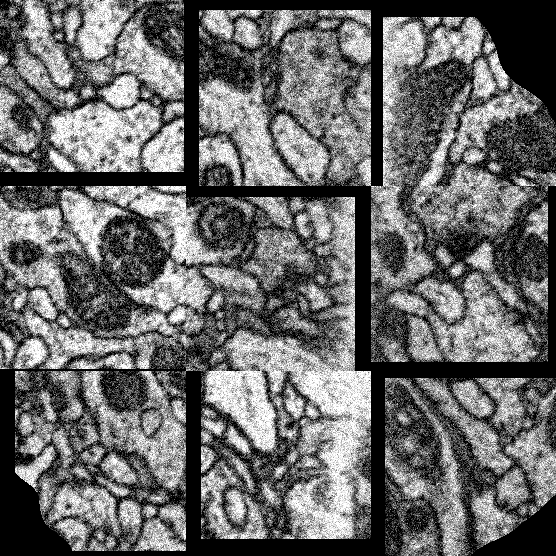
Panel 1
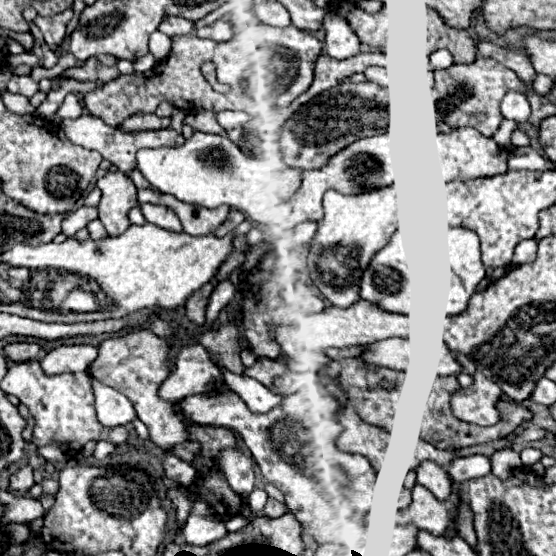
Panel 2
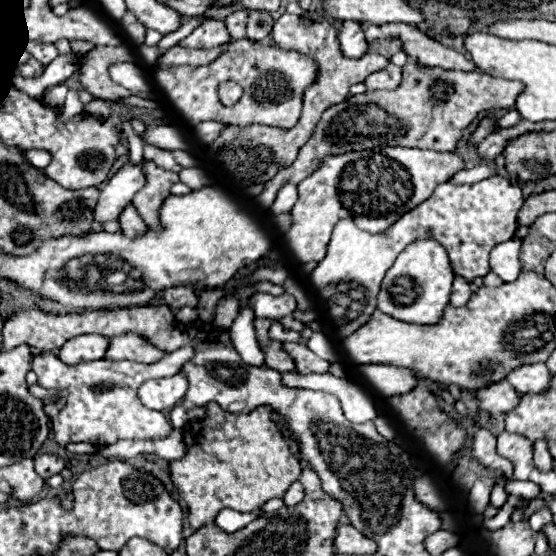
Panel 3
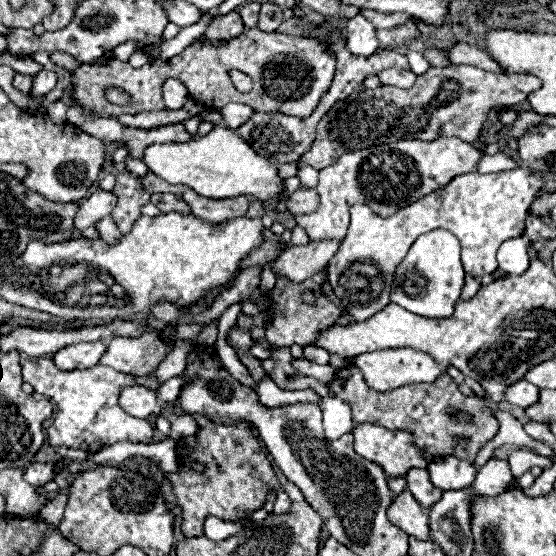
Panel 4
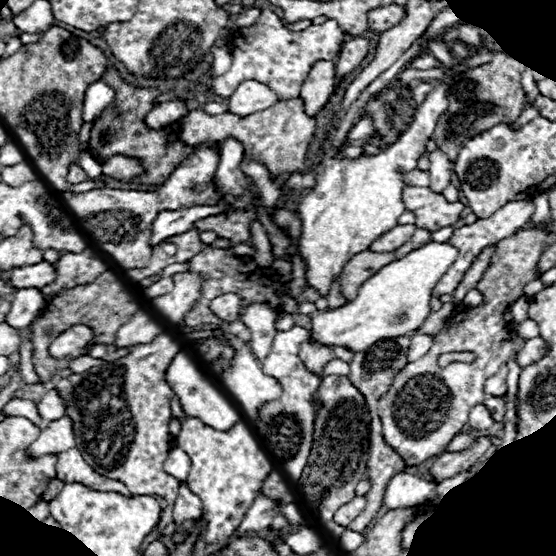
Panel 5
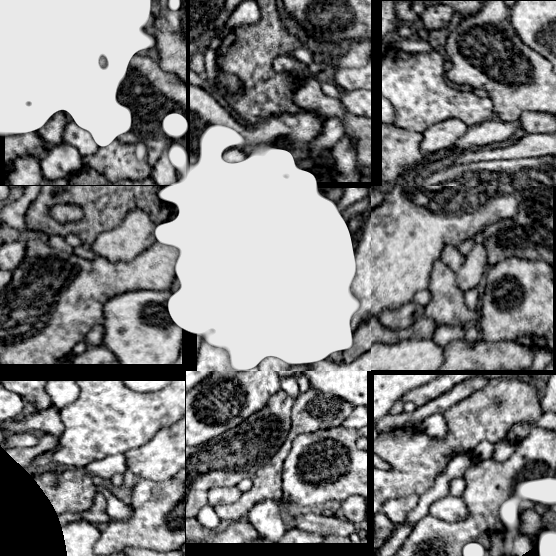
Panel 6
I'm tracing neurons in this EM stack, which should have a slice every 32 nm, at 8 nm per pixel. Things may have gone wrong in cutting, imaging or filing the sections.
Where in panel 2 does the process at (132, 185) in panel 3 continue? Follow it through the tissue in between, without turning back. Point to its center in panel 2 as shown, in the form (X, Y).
(78, 220)

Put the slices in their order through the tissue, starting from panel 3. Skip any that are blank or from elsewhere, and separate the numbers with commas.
3, 1, 4, 6, 5, 2

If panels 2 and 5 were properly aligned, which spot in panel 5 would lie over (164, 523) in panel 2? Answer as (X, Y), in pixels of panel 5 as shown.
(126, 72)

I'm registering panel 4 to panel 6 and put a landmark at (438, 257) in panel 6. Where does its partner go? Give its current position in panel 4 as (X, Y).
(121, 234)

